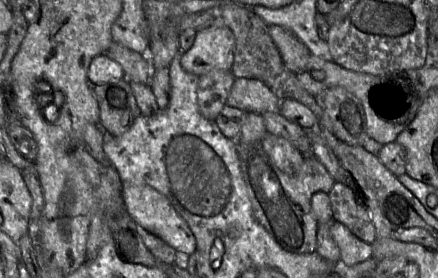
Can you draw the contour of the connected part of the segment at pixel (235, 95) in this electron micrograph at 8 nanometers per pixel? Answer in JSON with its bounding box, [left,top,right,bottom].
[226,78,280,113]

